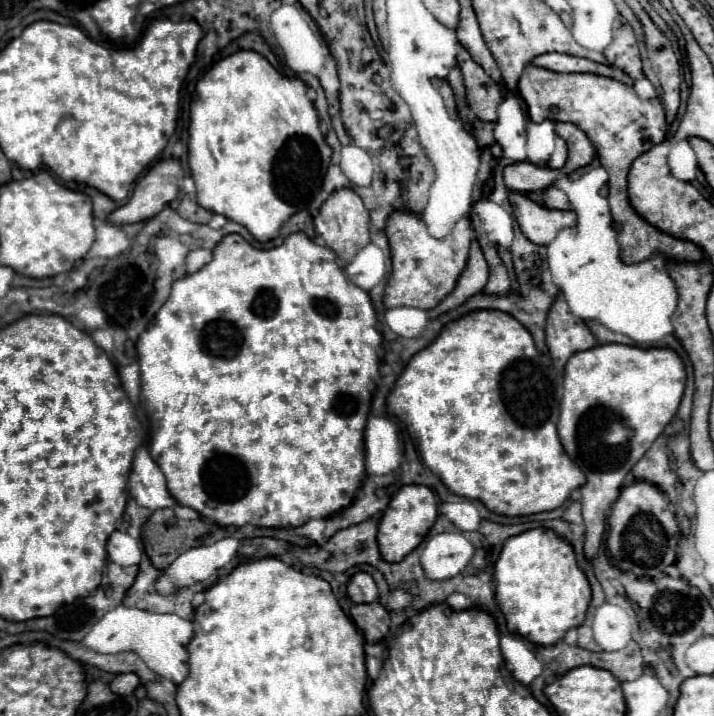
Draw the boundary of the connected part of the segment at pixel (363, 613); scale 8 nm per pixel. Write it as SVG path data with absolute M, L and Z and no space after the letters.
M379 602L353 604L351 618L355 620L357 628L365 634L365 640L369 644L383 640L389 632L389 612Z

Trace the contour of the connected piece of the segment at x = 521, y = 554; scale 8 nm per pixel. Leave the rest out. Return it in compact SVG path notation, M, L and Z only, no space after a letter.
M533 528L511 536L495 564L497 602L513 634L541 646L559 642L569 628L581 626L591 602L591 586L577 566L573 546L551 528Z

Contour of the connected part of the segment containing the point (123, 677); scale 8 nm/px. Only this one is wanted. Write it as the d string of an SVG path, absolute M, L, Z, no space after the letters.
M117 674L109 686L117 696L129 696L139 686L139 676L137 674Z

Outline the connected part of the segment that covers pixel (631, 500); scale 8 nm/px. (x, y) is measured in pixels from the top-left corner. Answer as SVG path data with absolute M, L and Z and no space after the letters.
M635 480L631 486L625 486L621 490L621 496L617 498L609 514L607 534L607 548L619 562L621 570L633 572L635 576L655 578L669 564L675 562L677 536L679 524L675 520L675 514L669 508L669 500L655 484L647 480Z

